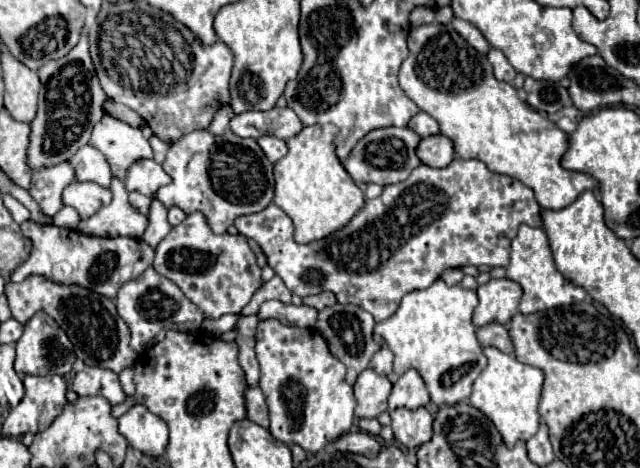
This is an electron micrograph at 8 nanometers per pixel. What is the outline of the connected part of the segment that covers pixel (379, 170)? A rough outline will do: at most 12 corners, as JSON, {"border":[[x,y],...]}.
{"border":[[368,133],[344,163],[356,183],[392,185],[422,163],[420,135]]}

